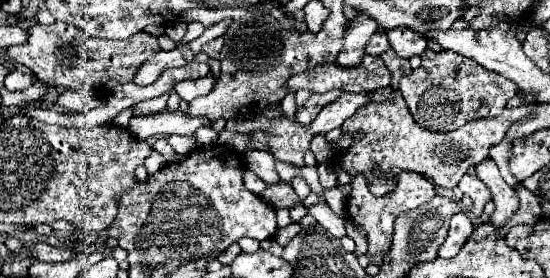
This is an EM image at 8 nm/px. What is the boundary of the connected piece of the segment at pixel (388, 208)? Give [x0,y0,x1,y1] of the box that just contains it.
[347,172,435,256]

